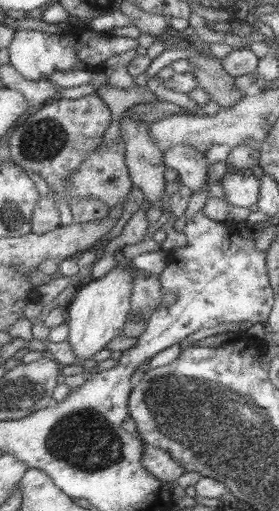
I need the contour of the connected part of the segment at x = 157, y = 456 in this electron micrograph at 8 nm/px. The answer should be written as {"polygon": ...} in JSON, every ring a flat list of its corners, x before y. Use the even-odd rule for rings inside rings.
{"polygon":[[147,444,143,445,141,467,151,477,161,482,173,482,185,472,185,469,181,468,177,461,173,461,173,458,167,452]]}

